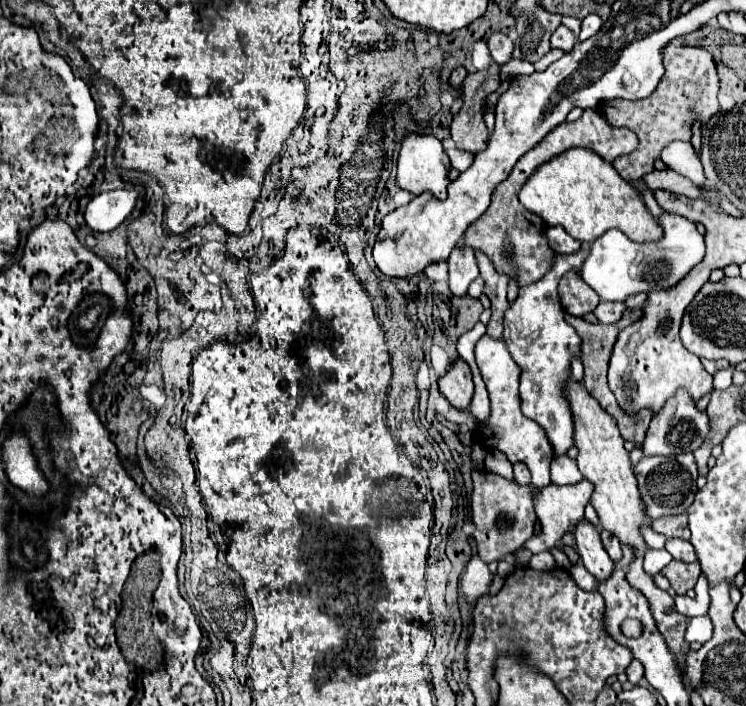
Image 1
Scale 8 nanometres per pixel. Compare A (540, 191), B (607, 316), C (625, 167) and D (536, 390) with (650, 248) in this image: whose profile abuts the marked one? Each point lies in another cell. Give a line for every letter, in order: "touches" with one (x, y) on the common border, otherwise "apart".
A: touches (629, 237)
B: touches (611, 300)
C: apart
D: touches (586, 258)

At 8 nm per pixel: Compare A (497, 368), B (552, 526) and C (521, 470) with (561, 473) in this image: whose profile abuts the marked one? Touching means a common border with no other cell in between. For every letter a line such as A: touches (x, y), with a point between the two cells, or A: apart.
A: touches (549, 470)
B: touches (567, 484)
C: apart

